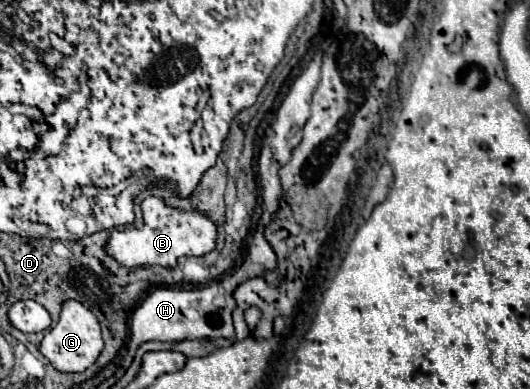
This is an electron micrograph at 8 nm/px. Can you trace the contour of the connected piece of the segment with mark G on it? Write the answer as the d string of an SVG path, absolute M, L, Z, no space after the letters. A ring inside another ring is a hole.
M75 299L63 301L57 325L49 333L45 333L45 337L41 341L41 353L51 361L51 365L55 369L67 371L67 373L77 373L77 371L85 371L87 367L91 367L95 363L95 359L99 357L101 349L103 349L101 329L99 329L99 321L93 315L93 311L89 311L83 303L79 303Z

